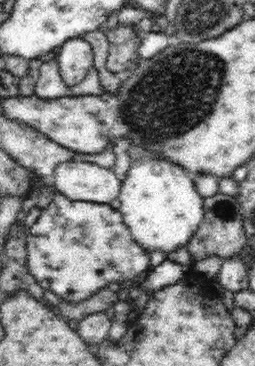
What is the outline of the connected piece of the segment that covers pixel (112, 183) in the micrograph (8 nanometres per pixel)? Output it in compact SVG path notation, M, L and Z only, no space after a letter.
M73 160L60 162L49 182L69 201L101 204L117 199L122 185L108 168Z

